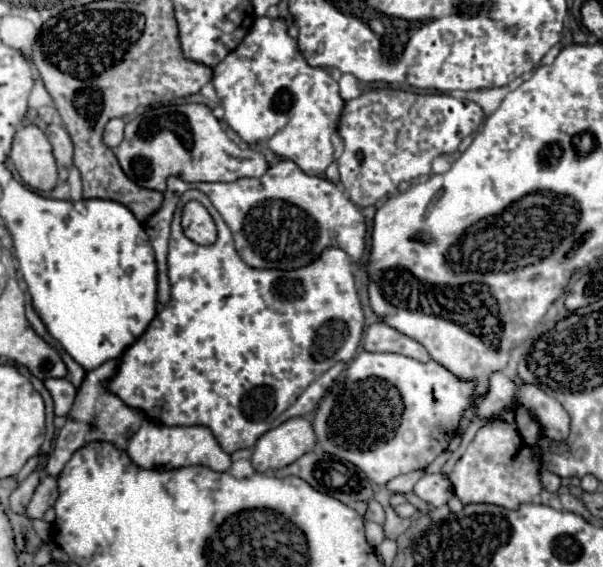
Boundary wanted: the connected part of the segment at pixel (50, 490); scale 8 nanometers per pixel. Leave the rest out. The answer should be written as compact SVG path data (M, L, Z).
M44 475L42 477L42 483L38 485L30 505L26 507L26 515L32 517L32 519L42 519L46 509L54 507L56 503L56 497L58 497L58 485L56 485L58 477L48 477Z

